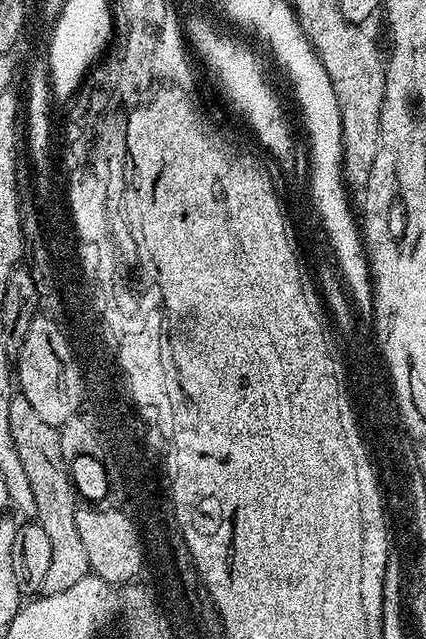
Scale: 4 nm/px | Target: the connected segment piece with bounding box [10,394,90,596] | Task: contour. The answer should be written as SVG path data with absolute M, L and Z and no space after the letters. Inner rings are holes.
M16 394L10 402L10 435L14 438L18 458L22 458L30 490L34 492L35 523L40 524L50 537L50 567L42 578L40 592L45 596L62 594L62 590L70 590L70 586L82 582L82 578L89 575L90 557L86 555L78 526L74 523L78 497L68 476L68 465L64 463L60 434L57 428L35 412L34 406L30 406L24 396Z

